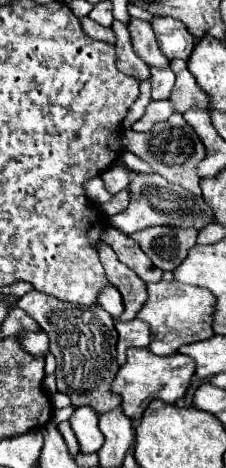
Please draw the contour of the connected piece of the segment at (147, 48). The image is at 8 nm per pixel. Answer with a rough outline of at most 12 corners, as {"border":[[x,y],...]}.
{"border":[[148,21],[128,25],[134,51],[148,67],[168,67]]}

